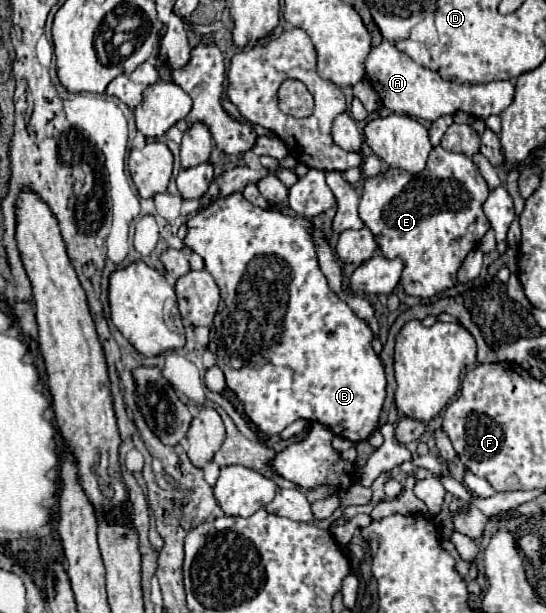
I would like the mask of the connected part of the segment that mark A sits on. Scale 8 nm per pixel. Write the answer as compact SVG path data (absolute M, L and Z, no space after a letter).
M385 39L377 47L371 47L365 61L365 71L367 81L377 91L383 107L393 113L405 113L423 121L435 121L443 115L455 115L457 111L487 119L505 111L515 95L515 87L511 81L491 81L485 85L459 85L453 81L445 81L439 73L415 63L411 57L407 57L407 53L399 51Z

